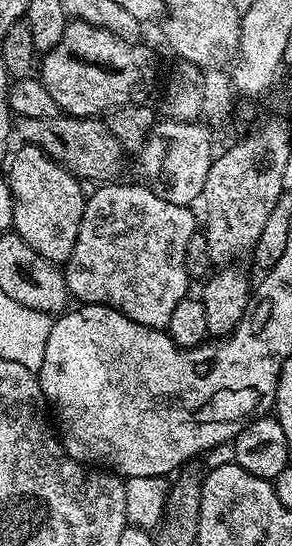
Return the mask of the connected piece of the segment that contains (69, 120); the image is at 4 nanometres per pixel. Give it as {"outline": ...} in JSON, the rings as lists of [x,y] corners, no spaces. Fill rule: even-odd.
{"outline":[[[59,114],[52,118],[21,118],[16,124],[16,136],[23,144],[31,144],[60,166],[64,166],[79,181],[114,182],[122,172],[122,163],[128,160],[120,142],[112,138],[112,130],[98,118],[89,116],[68,116]],[[19,136],[19,137],[18,137]]]}

